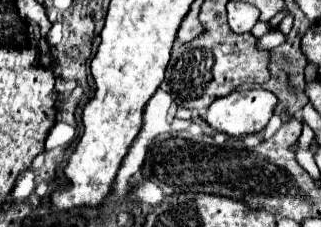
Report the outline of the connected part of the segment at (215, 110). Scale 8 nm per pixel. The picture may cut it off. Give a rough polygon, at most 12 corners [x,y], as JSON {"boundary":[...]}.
{"boundary":[[265,89],[215,99],[203,119],[231,137],[263,131],[277,97]]}

